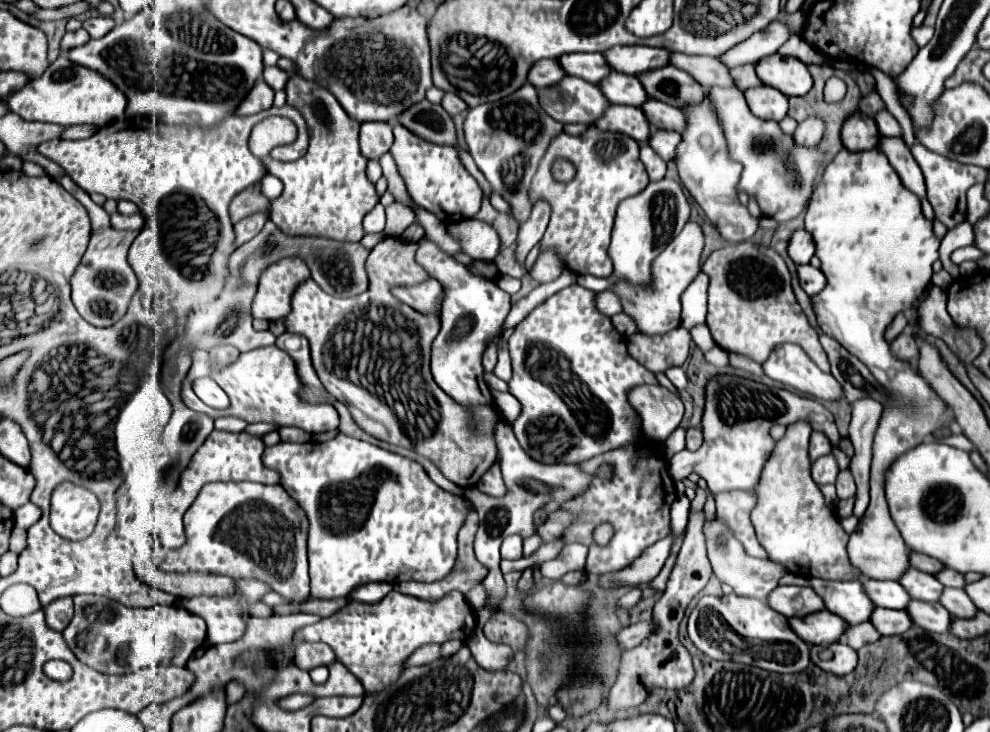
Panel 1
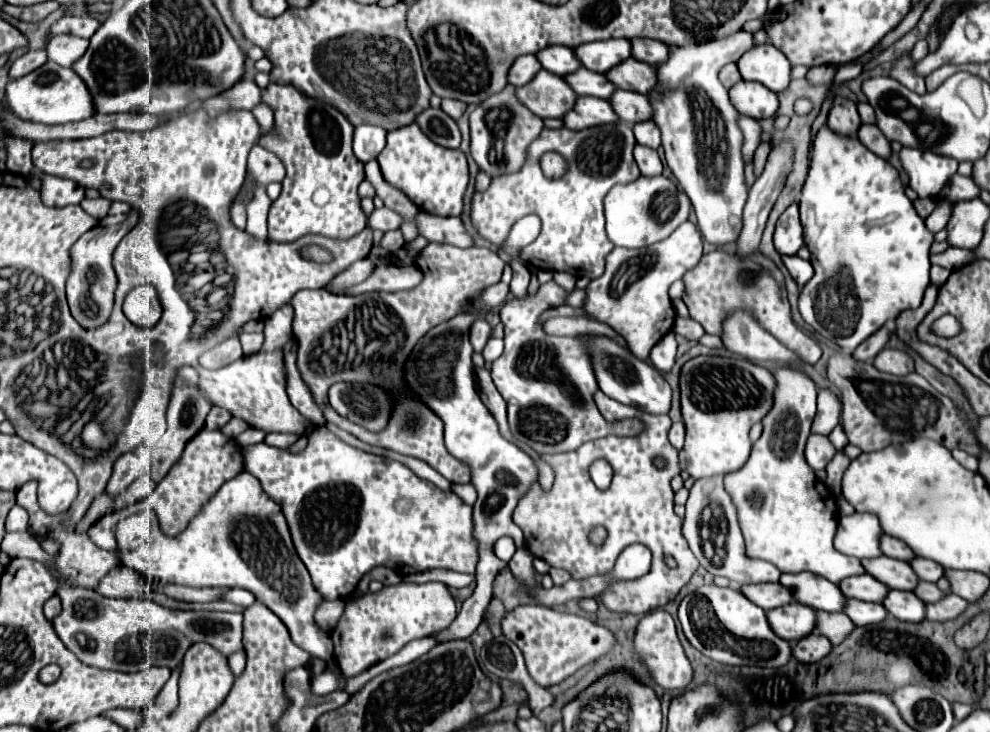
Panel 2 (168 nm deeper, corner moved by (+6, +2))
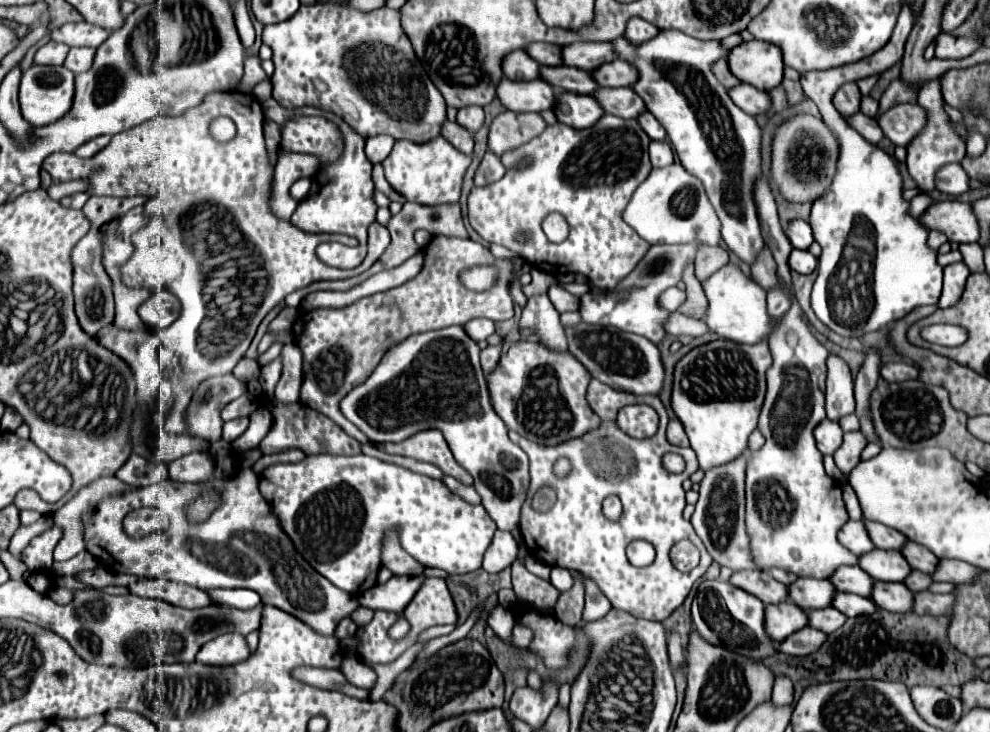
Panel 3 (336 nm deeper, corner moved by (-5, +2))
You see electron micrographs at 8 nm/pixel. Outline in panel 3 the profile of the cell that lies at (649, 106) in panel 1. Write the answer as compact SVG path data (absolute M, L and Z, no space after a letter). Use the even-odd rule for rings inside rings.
M599 88L593 98L605 108L605 114L637 118L645 112L645 102L633 92L633 88Z

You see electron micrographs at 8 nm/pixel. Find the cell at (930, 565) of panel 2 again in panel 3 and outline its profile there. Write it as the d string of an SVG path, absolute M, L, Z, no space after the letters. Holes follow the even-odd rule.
M911 540L905 542L905 548L901 548L901 554L905 556L905 560L909 562L911 568L921 570L925 574L931 574L937 568L937 562L939 562L939 558L933 552L929 552L925 546L915 544Z

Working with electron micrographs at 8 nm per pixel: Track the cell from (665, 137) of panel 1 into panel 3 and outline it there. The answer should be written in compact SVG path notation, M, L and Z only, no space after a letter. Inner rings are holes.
M651 112L641 114L641 116L637 118L637 122L639 122L641 128L649 134L651 140L665 140L665 130L663 130L663 126L651 116Z

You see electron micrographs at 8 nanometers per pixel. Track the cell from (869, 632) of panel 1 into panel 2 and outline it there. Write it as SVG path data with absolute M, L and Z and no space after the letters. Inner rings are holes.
M818 610L818 624L816 630L826 636L832 644L842 644L842 640L846 640L846 636L854 630L854 622L846 616L846 614L828 614Z

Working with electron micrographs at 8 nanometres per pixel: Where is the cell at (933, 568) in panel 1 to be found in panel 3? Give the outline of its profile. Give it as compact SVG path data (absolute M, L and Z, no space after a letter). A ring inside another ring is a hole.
M865 520L865 530L869 532L869 538L873 540L873 544L877 548L901 550L901 546L907 542L907 538L901 532L897 532L893 528L887 528L885 524L879 524L879 522Z

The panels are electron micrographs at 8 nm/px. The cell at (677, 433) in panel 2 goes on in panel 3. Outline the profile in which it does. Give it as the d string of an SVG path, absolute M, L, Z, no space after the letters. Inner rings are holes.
M669 420L669 428L667 428L667 440L675 446L689 446L689 440L687 440L687 434L681 426L679 420Z

